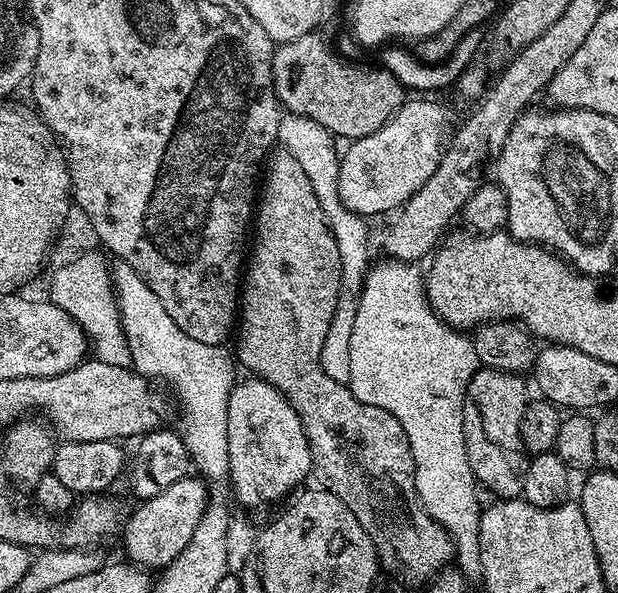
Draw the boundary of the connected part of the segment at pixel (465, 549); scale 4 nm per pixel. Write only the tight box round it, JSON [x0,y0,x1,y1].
[350,258,482,569]

